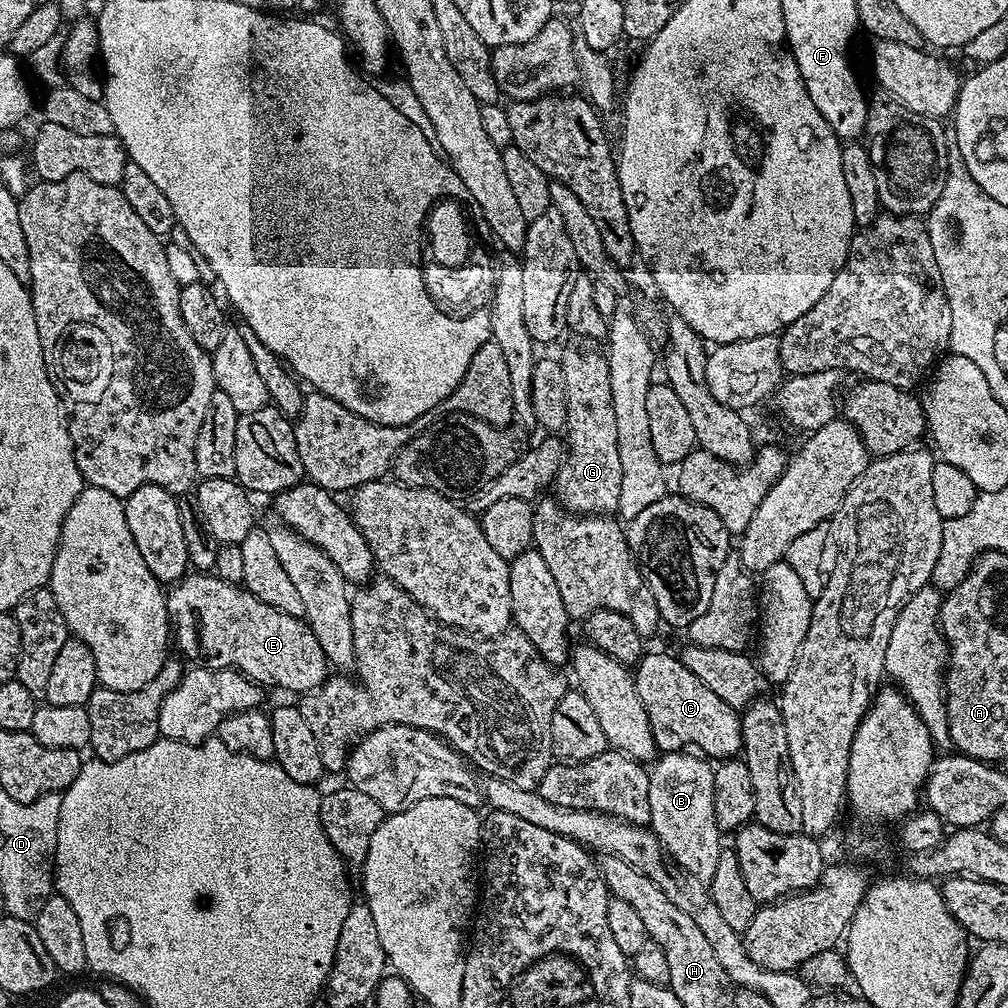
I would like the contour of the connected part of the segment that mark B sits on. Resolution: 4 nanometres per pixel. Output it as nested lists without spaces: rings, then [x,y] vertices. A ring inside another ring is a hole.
[[[692,752],[663,753],[649,769],[650,827],[665,853],[685,874],[711,883],[724,849],[714,814],[713,765]]]

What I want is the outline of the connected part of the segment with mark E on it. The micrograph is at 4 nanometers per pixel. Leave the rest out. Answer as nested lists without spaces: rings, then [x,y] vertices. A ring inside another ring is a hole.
[[[189,574],[176,581],[167,589],[166,599],[168,601],[168,623],[171,631],[174,633],[174,640],[180,643],[180,648],[186,655],[192,656],[196,652],[196,644],[200,644],[200,648],[204,651],[203,663],[210,668],[234,668],[238,672],[243,672],[250,680],[255,680],[261,686],[269,686],[268,684],[277,684],[280,688],[285,688],[288,692],[300,692],[299,694],[307,694],[315,692],[330,675],[330,665],[326,658],[326,654],[322,652],[322,647],[318,644],[318,639],[311,632],[311,628],[299,616],[291,616],[290,614],[282,614],[282,610],[274,610],[274,606],[266,606],[266,602],[262,602],[258,598],[254,598],[254,594],[250,594],[247,588],[239,584],[231,584],[226,582],[215,574]]]

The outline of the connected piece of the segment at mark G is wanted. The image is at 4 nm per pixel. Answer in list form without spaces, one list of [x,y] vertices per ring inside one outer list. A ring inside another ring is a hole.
[[[599,347],[568,348],[558,356],[566,378],[566,455],[554,481],[555,499],[570,512],[595,516],[612,514],[622,494],[622,462],[618,459],[618,426],[610,398],[610,366]]]

